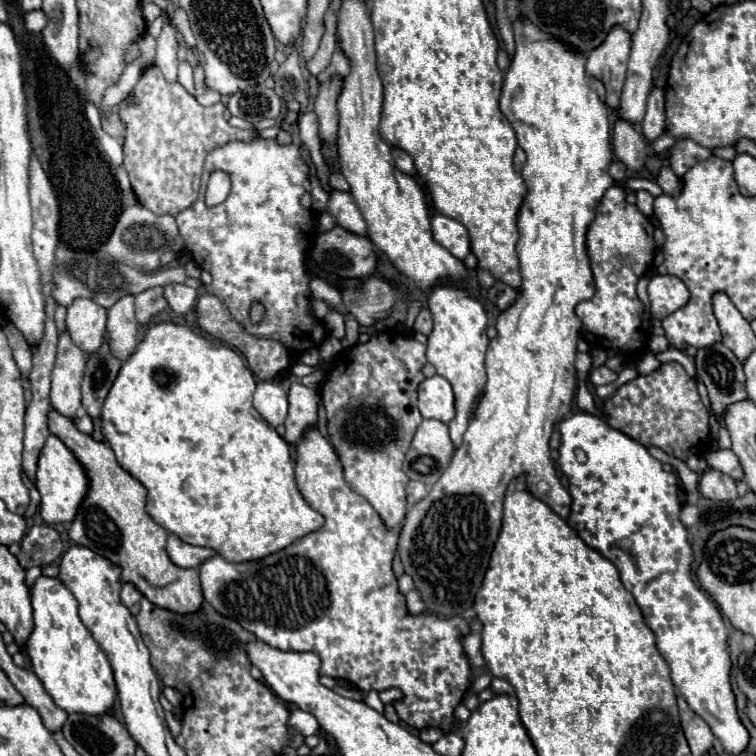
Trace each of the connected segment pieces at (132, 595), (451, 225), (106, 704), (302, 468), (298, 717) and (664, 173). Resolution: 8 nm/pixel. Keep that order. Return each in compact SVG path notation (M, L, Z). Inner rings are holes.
M123 583L121 601L127 605L127 609L129 609L133 615L139 611L139 599L141 599L139 589L137 589L133 583Z
M437 213L431 219L431 231L433 231L433 239L445 249L449 249L453 257L463 261L469 255L469 235L459 221Z
M41 575L31 587L31 605L33 631L25 641L25 653L45 691L51 695L55 705L67 713L107 713L113 707L117 693L113 671L103 649L79 619L77 599L73 593L57 577Z
M317 429L307 431L303 443L297 445L295 479L305 501L325 517L323 527L261 561L229 563L221 555L203 561L199 565L199 577L205 601L209 601L209 605L213 605L217 613L237 621L243 629L251 631L257 639L265 641L271 647L277 647L281 651L319 653L321 675L345 679L365 693L369 693L371 689L401 689L403 701L393 701L393 707L401 721L417 729L435 727L443 733L449 733L455 721L453 711L463 701L465 691L471 685L471 665L461 645L461 639L471 633L469 623L463 617L445 619L437 617L435 613L409 613L405 595L399 591L397 577L391 569L399 539L399 527L389 529L379 513L349 487L343 477L343 465L337 451ZM417 701L439 701L441 705L409 707Z
M301 709L291 711L287 723L289 723L289 731L291 731L293 735L309 737L309 735L317 735L317 731L319 731L319 723L317 723L317 719L315 719L311 713L301 711Z
M663 167L661 171L659 171L659 175L657 175L657 183L659 183L659 187L663 189L663 193L667 193L667 195L679 195L681 193L681 179L673 173L673 169L671 167Z

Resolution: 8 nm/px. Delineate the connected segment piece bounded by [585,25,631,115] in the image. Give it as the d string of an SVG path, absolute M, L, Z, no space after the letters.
M617 25L607 33L605 41L589 53L585 67L589 75L605 83L607 105L613 111L617 111L617 115L621 105L621 89L625 83L629 51L631 51L631 33Z

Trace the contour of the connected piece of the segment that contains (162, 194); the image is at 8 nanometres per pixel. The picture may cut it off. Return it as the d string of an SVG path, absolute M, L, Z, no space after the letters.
M149 65L143 71L125 105L119 109L119 117L125 125L123 165L129 173L133 193L143 207L157 215L177 217L177 213L193 205L199 197L207 153L229 141L249 143L259 137L259 131L231 127L223 117L221 103L203 107L179 83L165 81L157 65Z

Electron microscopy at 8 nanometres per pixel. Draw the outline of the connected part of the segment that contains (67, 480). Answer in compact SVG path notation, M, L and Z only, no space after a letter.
M49 435L37 461L37 475L35 475L35 485L41 493L41 503L39 503L39 513L45 523L65 523L73 521L79 503L83 501L83 495L87 493L87 477L75 455L63 445L61 439L55 435Z

